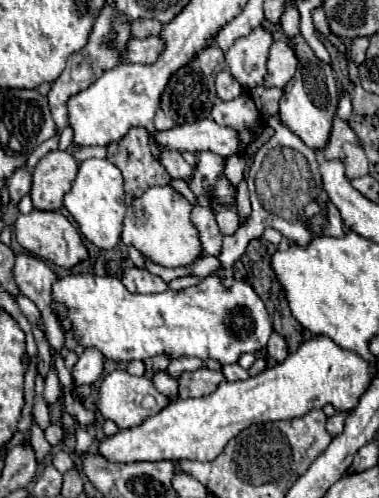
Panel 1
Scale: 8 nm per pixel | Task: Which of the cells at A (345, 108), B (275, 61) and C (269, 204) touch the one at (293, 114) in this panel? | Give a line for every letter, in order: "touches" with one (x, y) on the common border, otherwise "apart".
A: touches (338, 102)
B: touches (296, 58)
C: touches (302, 140)

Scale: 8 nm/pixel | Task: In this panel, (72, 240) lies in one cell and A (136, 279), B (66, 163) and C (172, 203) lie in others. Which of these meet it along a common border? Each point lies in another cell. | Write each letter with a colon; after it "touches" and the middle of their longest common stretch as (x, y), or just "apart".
A: apart
B: touches (46, 210)
C: apart

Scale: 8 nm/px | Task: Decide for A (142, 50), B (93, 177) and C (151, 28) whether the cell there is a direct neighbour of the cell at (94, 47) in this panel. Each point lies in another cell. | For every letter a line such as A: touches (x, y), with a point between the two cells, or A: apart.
A: touches (126, 50)
B: apart
C: touches (131, 30)

